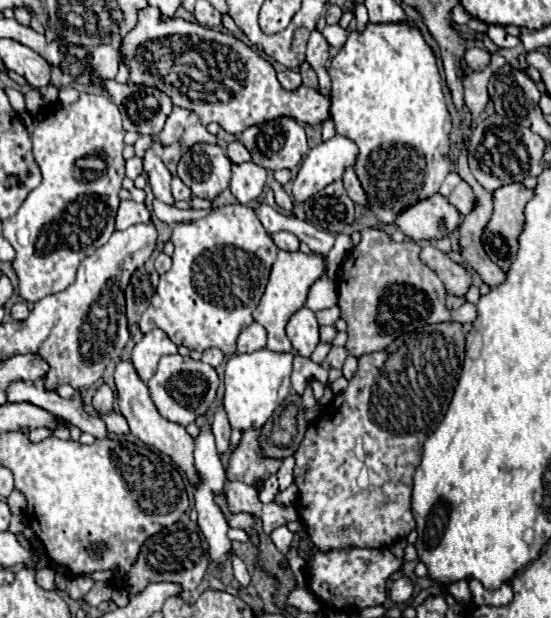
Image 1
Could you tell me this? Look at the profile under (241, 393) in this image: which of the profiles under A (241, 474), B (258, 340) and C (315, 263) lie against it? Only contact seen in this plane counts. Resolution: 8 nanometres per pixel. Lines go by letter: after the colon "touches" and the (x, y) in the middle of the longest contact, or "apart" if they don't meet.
A: touches (249, 429)
B: touches (251, 352)
C: touches (278, 352)

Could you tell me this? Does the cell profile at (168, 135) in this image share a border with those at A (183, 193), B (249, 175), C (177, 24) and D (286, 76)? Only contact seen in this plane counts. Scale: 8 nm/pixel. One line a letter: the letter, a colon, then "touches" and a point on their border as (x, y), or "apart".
A: apart
B: apart
C: touches (181, 106)
D: apart

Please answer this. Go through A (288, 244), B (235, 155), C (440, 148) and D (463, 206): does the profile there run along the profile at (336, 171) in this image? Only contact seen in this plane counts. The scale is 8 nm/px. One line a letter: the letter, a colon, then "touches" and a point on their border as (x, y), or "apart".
A: apart
B: apart
C: touches (354, 143)
D: apart

